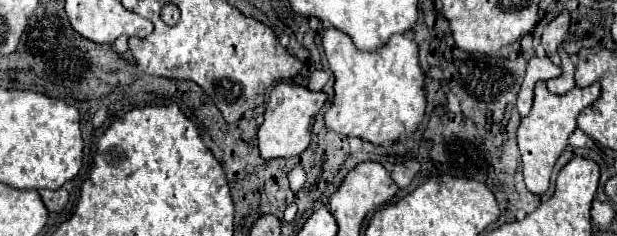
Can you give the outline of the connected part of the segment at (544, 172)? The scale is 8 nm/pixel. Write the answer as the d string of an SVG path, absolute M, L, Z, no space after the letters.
M544 81L536 83L532 109L526 117L522 117L520 127L516 131L518 149L522 155L522 175L524 175L524 183L530 193L536 193L536 195L546 193L546 189L550 185L552 167L554 167L556 159L560 157L560 153L564 151L564 147L568 145L570 133L576 129L576 117L580 115L582 109L590 107L598 99L598 95L600 95L600 83L594 83L584 89L574 87L566 95L552 95L546 89Z

